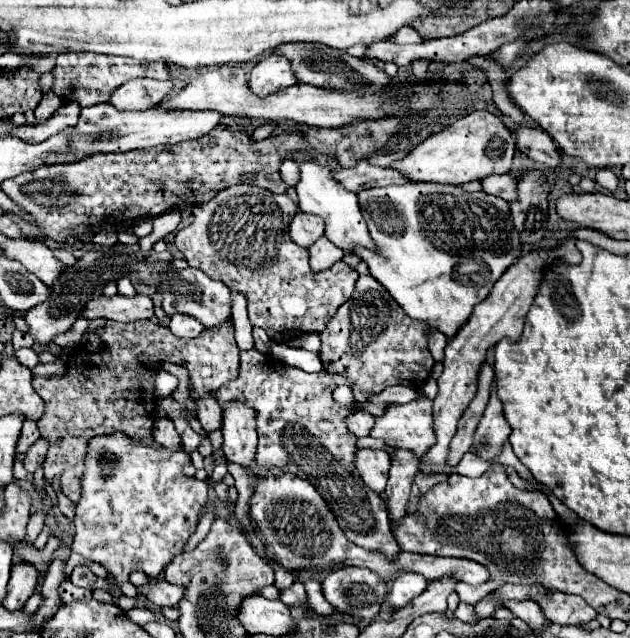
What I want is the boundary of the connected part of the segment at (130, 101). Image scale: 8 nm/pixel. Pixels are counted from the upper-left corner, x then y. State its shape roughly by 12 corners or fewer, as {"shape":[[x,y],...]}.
{"shape":[[131,79],[111,105],[143,111],[159,105],[171,81]]}

